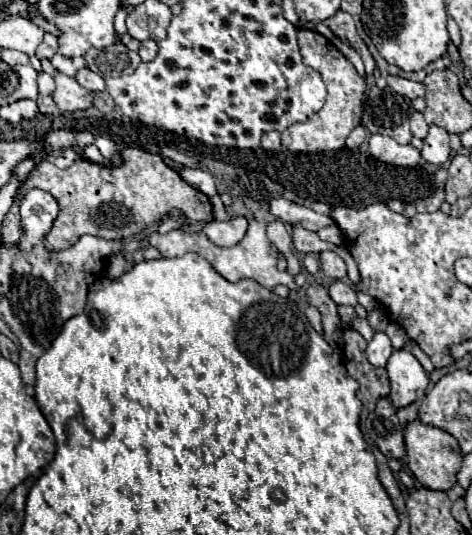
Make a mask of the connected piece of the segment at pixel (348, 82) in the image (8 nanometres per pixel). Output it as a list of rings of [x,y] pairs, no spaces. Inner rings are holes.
[[[298,28],[298,46],[300,46],[304,64],[310,66],[312,70],[320,72],[320,76],[328,88],[328,96],[326,96],[322,110],[316,112],[308,122],[294,124],[282,132],[282,148],[290,150],[290,152],[304,152],[304,154],[340,150],[340,148],[344,148],[344,142],[346,142],[348,134],[352,132],[352,128],[356,128],[360,124],[366,80],[336,50],[336,46],[332,42],[328,42],[322,34],[308,30],[308,28]]]

